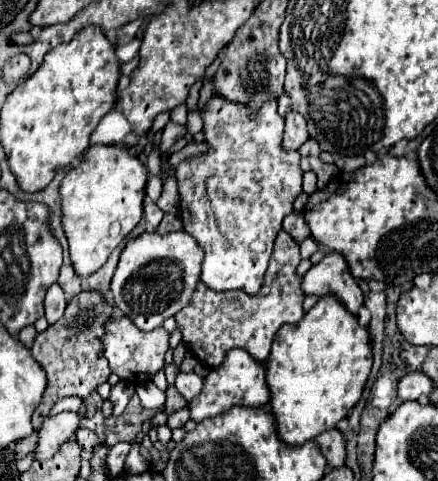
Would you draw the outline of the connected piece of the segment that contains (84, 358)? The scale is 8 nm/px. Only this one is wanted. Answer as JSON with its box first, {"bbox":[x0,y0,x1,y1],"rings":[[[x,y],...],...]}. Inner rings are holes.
{"bbox":[31,292,113,428],"rings":[[[81,292],[67,304],[63,318],[51,324],[45,332],[37,334],[31,346],[31,356],[45,370],[47,388],[41,404],[35,410],[35,416],[31,418],[35,428],[39,428],[39,424],[45,420],[45,416],[49,414],[49,410],[55,406],[57,400],[65,396],[87,398],[93,390],[97,390],[99,384],[107,382],[111,370],[101,352],[101,346],[103,346],[103,324],[111,318],[111,310],[113,308],[105,302],[105,298],[99,292]]]}

